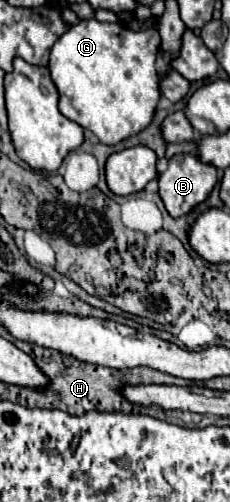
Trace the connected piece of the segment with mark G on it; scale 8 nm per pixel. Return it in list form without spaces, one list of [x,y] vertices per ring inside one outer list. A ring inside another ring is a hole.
[[[95,18],[83,20],[75,26],[71,26],[69,32],[65,32],[51,48],[51,60],[49,60],[49,72],[59,88],[61,100],[59,110],[73,122],[77,122],[81,128],[91,130],[99,142],[103,144],[119,144],[127,140],[129,136],[141,132],[147,128],[153,120],[157,102],[161,100],[159,92],[159,72],[155,68],[159,58],[159,46],[161,36],[157,28],[145,28],[145,30],[131,30],[119,22],[107,24],[99,22]]]

